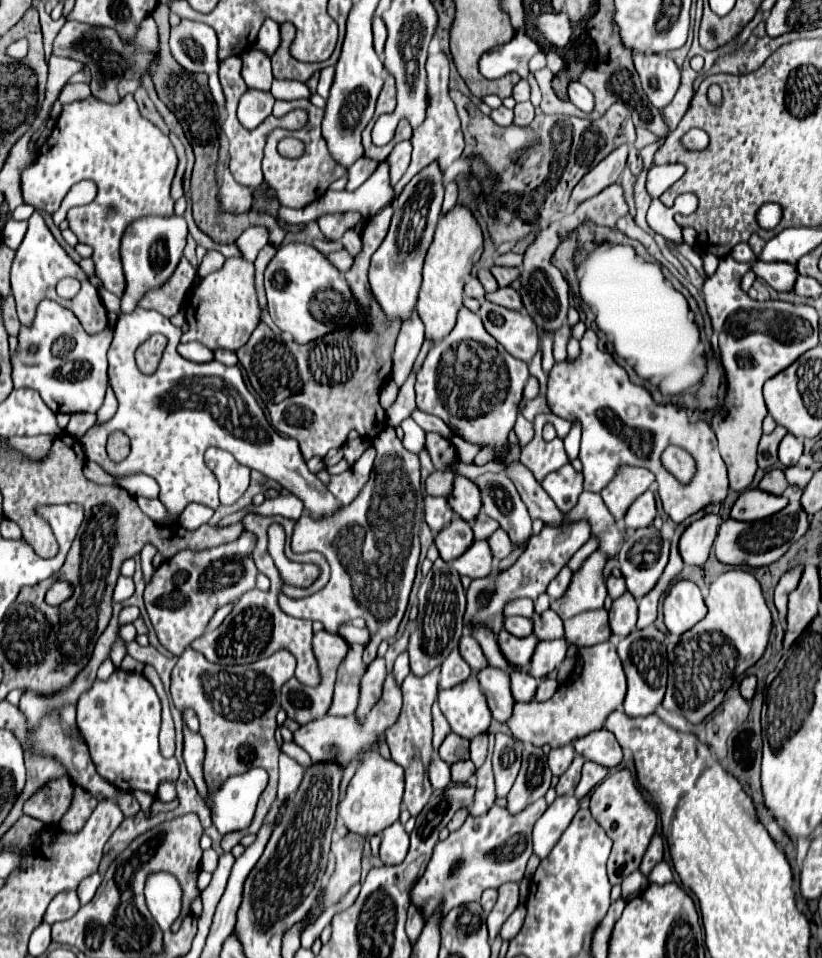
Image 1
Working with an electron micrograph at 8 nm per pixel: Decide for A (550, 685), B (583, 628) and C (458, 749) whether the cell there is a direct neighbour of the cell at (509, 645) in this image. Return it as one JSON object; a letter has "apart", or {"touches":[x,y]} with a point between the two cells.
{"A":"apart","B":"apart","C":"apart"}

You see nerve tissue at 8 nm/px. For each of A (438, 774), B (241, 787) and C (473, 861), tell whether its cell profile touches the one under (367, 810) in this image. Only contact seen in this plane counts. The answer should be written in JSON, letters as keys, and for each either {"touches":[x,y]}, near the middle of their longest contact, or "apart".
{"A":"apart","B":"apart","C":"apart"}

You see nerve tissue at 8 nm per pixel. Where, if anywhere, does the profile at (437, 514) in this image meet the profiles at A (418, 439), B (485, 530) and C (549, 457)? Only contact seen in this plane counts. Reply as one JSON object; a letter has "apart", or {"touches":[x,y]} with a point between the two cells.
{"A":"apart","B":"apart","C":"apart"}

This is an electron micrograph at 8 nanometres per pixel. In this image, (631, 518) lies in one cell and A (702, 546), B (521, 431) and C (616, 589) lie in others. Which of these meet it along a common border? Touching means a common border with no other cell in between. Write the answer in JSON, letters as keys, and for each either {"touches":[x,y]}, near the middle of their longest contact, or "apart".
{"A":"apart","B":"apart","C":"apart"}

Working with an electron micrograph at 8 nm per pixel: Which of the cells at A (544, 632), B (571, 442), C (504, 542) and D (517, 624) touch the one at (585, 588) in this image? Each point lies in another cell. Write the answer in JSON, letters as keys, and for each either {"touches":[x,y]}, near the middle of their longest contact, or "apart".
{"A":{"touches":[557,614]},"B":"apart","C":"apart","D":"apart"}

